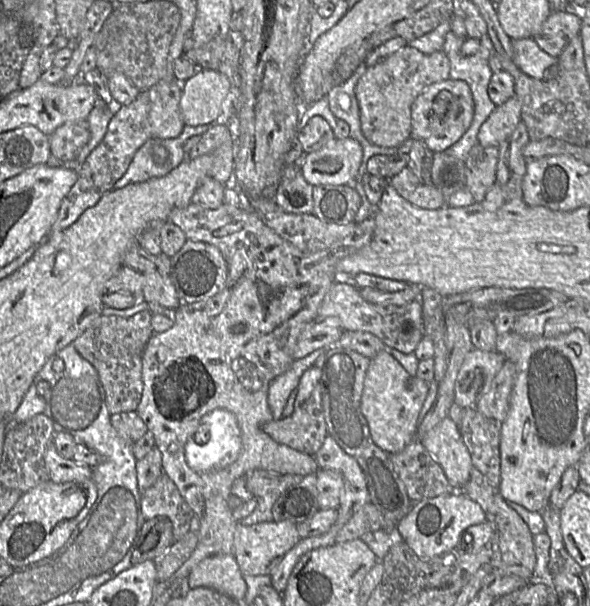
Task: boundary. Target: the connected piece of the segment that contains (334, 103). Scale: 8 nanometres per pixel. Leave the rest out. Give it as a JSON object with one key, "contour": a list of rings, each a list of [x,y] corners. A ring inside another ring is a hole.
{"contour":[[[365,63],[362,64],[345,83],[332,88],[325,96],[333,115],[337,119],[348,123],[350,127],[349,136],[359,142],[364,149],[363,160],[358,175],[359,182],[362,181],[363,174],[370,174],[366,170],[365,165],[373,155],[390,155],[391,151],[397,148],[400,148],[397,154],[406,154],[413,145],[413,138],[410,137],[398,147],[380,147],[370,143],[364,137],[361,131],[359,105],[356,99],[356,85],[366,67]]]}

